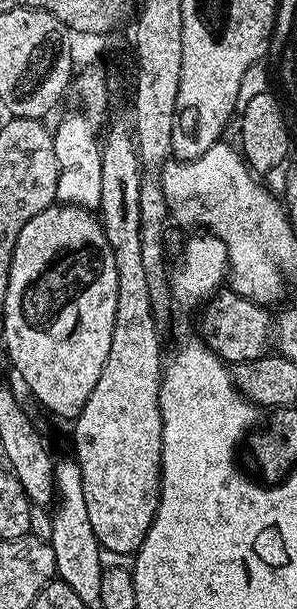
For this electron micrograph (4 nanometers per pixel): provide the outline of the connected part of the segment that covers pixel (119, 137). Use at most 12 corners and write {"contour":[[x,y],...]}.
{"contour":[[131,124],[101,140],[116,325],[73,420],[88,521],[133,556],[158,508],[164,366]]}

